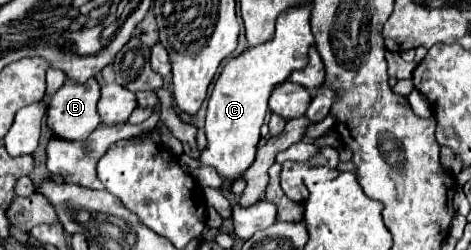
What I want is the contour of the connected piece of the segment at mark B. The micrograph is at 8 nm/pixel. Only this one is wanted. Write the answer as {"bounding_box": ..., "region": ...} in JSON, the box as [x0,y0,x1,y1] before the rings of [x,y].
{"bounding_box":[46,77,100,141],"region":[[[90,77],[86,83],[76,83],[72,79],[66,79],[64,85],[50,97],[46,105],[46,123],[52,133],[52,137],[66,139],[66,141],[82,141],[86,139],[98,125],[100,125],[100,115],[96,111],[100,99],[100,85],[94,77]]]}

